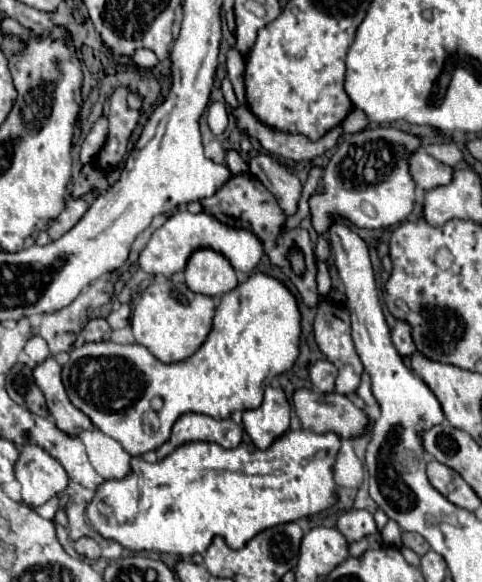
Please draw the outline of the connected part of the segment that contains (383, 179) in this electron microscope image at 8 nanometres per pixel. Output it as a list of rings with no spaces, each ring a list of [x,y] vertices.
[[[369,127],[339,143],[335,155],[323,169],[323,189],[309,197],[311,223],[318,235],[317,259],[325,261],[329,257],[330,243],[325,235],[339,219],[367,229],[391,227],[407,219],[415,205],[415,181],[409,175],[409,157],[419,147],[419,135],[395,127]]]

